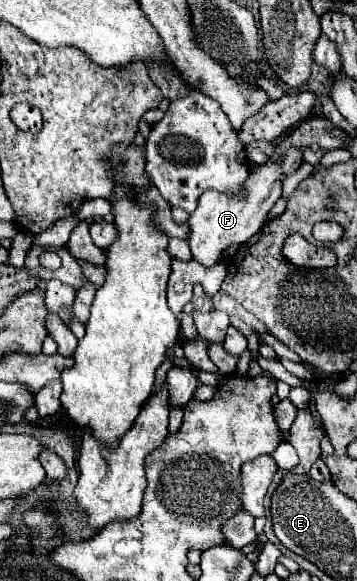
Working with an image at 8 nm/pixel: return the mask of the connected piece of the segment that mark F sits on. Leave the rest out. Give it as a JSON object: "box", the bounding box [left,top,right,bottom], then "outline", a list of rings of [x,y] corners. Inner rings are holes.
{"box":[188,154,302,266],"outline":[[[286,154],[284,158],[272,158],[272,162],[258,166],[250,178],[246,180],[246,198],[226,198],[224,194],[218,194],[214,190],[208,190],[200,196],[196,210],[188,218],[188,246],[192,250],[192,256],[202,266],[214,266],[222,260],[224,248],[230,244],[244,244],[248,242],[268,220],[270,208],[276,204],[276,200],[282,194],[282,178],[286,174],[292,174],[300,168],[302,158],[298,154]]]}

